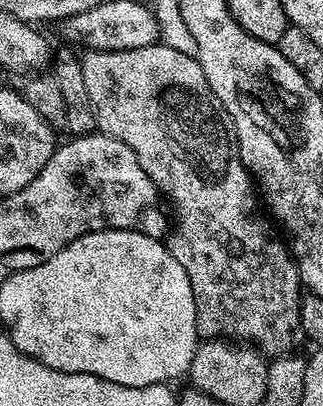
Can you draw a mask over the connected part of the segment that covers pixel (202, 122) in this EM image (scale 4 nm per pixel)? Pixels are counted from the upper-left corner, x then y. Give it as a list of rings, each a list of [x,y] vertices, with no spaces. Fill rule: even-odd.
[[[163,42],[144,46],[142,49],[116,49],[114,52],[86,50],[81,53],[80,59],[84,74],[84,90],[88,90],[88,98],[92,98],[92,110],[97,131],[103,136],[111,136],[124,142],[124,146],[128,146],[128,150],[132,150],[132,154],[136,154],[136,162],[140,162],[140,166],[144,166],[144,174],[148,174],[148,178],[152,178],[152,182],[158,187],[159,193],[164,197],[165,203],[172,213],[172,227],[168,232],[168,247],[172,258],[176,258],[176,262],[180,262],[180,266],[184,266],[184,274],[188,274],[188,282],[192,282],[192,294],[196,298],[196,326],[199,337],[229,338],[235,342],[245,342],[270,358],[291,355],[297,349],[294,347],[300,342],[303,343],[304,340],[300,326],[300,302],[304,295],[304,285],[298,278],[298,266],[291,249],[283,241],[282,245],[278,241],[277,234],[270,229],[271,221],[267,219],[260,207],[260,200],[256,195],[256,185],[238,153],[234,121],[230,119],[224,106],[216,98],[216,94],[212,94],[212,86],[208,86],[208,82],[204,78],[204,70],[200,70],[197,59],[193,55],[170,48]]]

